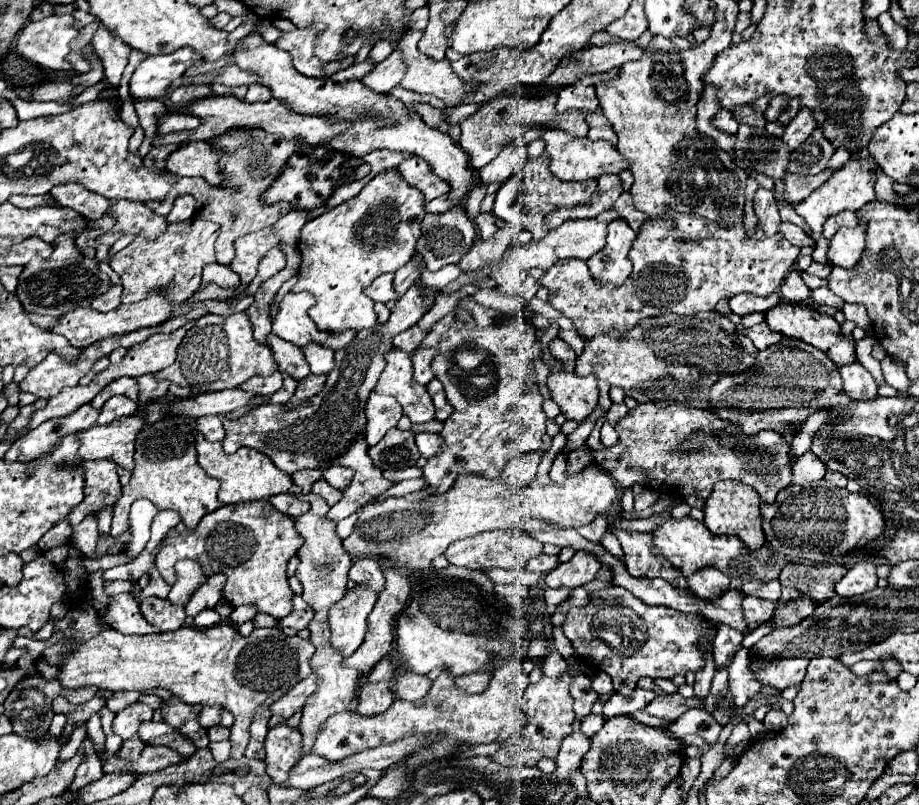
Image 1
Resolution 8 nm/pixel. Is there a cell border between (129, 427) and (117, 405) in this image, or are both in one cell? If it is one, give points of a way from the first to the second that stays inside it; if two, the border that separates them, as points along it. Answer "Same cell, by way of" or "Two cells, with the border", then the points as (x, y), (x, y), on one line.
Two cells, with the border (97, 423), (99, 425), (111, 424), (116, 420), (123, 419), (123, 417), (136, 415)

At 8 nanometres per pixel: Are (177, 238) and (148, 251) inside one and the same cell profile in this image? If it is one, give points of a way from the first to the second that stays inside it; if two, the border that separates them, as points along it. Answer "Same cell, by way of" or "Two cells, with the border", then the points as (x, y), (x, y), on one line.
Same cell, by way of (162, 255)

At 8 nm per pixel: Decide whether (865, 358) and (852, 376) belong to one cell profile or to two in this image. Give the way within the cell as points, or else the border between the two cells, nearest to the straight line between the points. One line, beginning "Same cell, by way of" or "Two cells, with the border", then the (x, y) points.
Two cells, with the border (857, 361), (860, 362), (871, 373), (871, 376), (873, 376), (873, 378), (875, 379), (875, 382), (878, 387)

